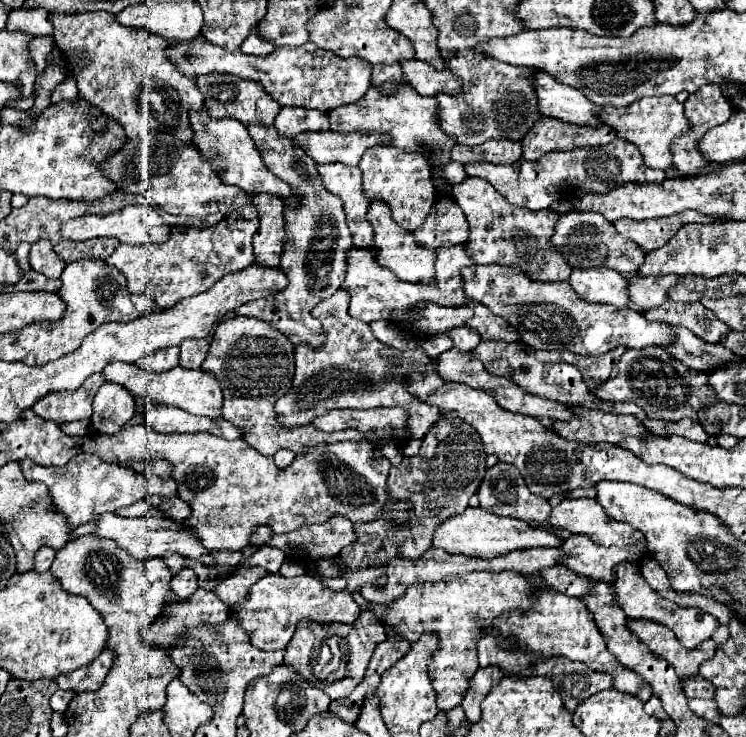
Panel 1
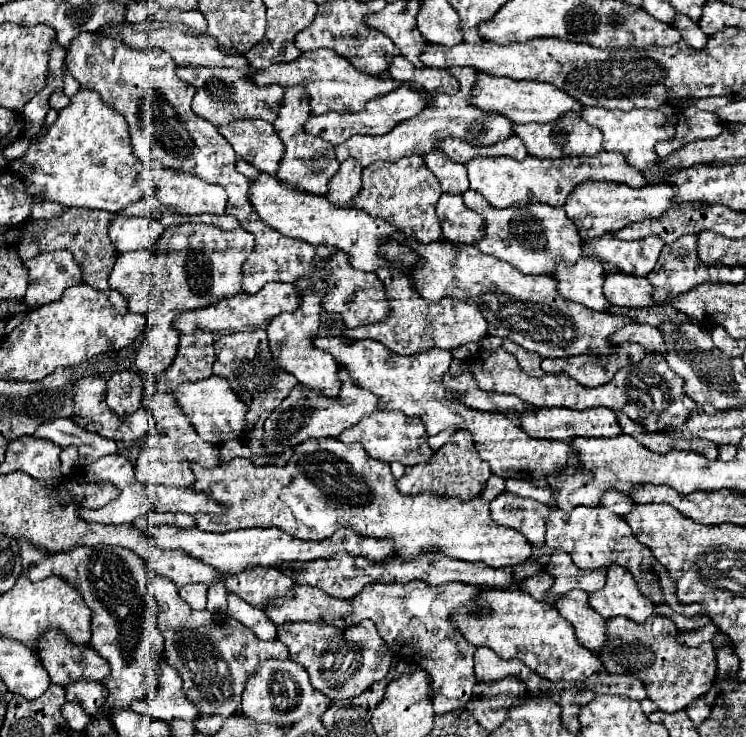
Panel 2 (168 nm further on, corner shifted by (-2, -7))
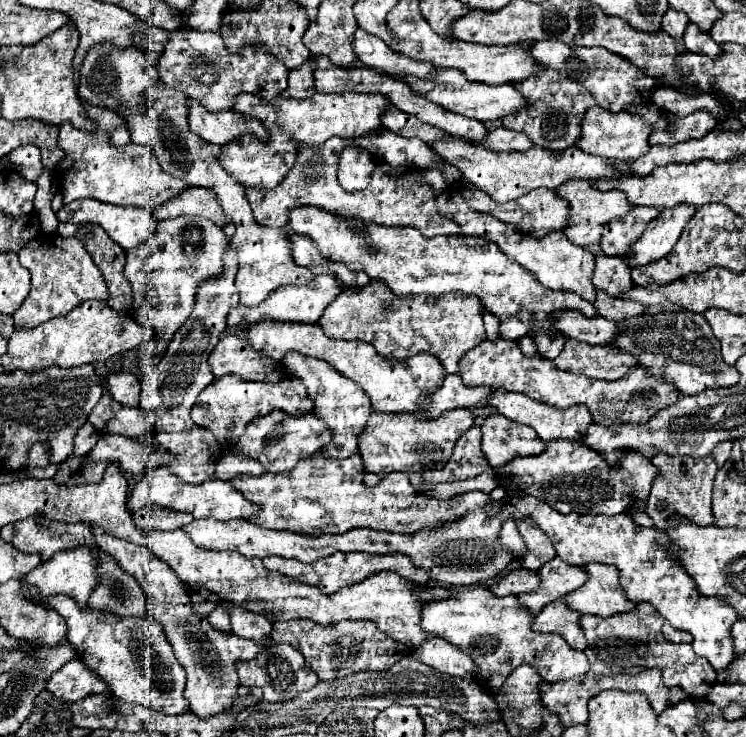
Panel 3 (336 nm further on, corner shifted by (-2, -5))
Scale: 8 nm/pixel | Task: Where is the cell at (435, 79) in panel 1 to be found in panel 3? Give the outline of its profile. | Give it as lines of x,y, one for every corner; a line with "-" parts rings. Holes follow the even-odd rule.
364,29
354,31
352,41
356,57
370,69
380,73
414,73
414,77
426,77
434,65
418,63
402,53
394,53
382,39
366,33

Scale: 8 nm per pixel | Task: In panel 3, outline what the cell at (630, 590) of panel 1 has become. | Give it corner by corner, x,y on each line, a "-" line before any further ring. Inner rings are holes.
588,563
584,569
588,573
588,581
564,597
564,603
570,609
602,617
634,609
636,603
626,601
626,595
622,593
618,569
600,563

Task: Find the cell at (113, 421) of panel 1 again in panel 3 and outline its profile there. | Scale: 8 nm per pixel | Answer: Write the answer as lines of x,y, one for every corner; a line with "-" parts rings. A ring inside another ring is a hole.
106,373
104,379
114,401
126,407
140,405
140,381
132,373

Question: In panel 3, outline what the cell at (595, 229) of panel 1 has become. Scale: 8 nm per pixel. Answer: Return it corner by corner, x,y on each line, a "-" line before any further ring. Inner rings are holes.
676,205
672,209
664,209
664,215
660,215
658,219
648,223
648,229
640,237
638,245
634,245
634,249
632,249
634,257
630,257
628,265
630,267
638,267
638,265
646,265
646,261
666,257
666,251
672,251
672,245
680,239
684,225
694,217
694,213
696,213
696,207
692,207
692,205

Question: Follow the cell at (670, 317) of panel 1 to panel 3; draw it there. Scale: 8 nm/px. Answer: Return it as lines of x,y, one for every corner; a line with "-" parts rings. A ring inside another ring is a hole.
596,291
596,301
594,307
598,309
598,315
610,321
624,321
630,317
636,317
638,313
644,313
644,305
628,301
628,299
620,299
620,297
608,297
608,293

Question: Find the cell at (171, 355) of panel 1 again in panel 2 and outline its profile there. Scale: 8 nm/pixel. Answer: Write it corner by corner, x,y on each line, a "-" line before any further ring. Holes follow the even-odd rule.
182,223
164,229
162,239
154,247
118,255
108,283
134,303
134,313
146,315
146,330
135,357
140,372
160,375
172,365
178,351
178,337
172,331
176,315
242,291
242,265
254,247
256,239
244,227
222,231
206,223

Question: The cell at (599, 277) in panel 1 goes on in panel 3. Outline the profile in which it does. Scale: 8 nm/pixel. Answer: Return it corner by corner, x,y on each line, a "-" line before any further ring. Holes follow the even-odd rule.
446,189
436,199
436,205
438,205
438,213
450,221
456,221
462,227
464,235
484,237
488,241
494,241
502,249
502,253
506,253
510,259
514,259
524,269
528,269
542,287
552,289
552,291
572,291
572,293
578,293
582,299
594,303
596,289
590,281
590,273
594,271
594,255
582,247
574,245
572,241
568,241
564,233
550,233
542,239
530,237
530,235
522,233
522,229
516,225
506,225
488,213
474,211
464,201
464,197
452,189

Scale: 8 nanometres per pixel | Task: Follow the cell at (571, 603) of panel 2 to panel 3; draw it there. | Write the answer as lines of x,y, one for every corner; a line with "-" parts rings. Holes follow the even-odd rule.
558,599
542,609
542,613
534,619
532,631
558,633
560,637
564,637
564,641
572,649
582,651
586,645
584,643
586,639
582,637
582,629
578,629
578,617
580,617
580,613
574,613
572,609
566,607
566,603
562,599

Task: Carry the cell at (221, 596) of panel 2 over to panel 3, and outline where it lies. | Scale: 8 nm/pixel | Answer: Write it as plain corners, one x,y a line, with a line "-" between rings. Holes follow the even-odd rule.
214,609
214,613
210,613
208,617
210,625
222,633
230,633
230,617
226,617
226,613
222,613
222,609

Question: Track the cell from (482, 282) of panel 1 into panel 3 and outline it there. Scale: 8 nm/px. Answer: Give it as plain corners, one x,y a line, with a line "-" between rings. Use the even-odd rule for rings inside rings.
298,207
290,211
290,221
286,227
294,229
296,233
308,235
314,245
318,245
318,249
326,253
326,257
342,261
348,269
364,271
370,279
384,283
398,297
440,297
446,293
462,291
466,295
478,297
490,313
500,317
500,321
504,321
506,317
522,317
522,321
534,317
536,323
532,325
532,331
548,329
550,333
554,333
556,329
552,325
546,325
546,321
538,321
538,317
550,317
550,313
558,309
578,309
580,313
586,313
586,317
596,315
596,309
588,301
580,299
576,293
542,289
542,285
538,285
538,281
534,281
534,277
530,277
530,273
526,273
522,265
510,261
510,257
506,257
492,241
486,241
482,237
426,239
416,229
386,229
374,223
368,223
366,229
350,229
346,219
314,207
-
366,245
370,245
372,249
368,251

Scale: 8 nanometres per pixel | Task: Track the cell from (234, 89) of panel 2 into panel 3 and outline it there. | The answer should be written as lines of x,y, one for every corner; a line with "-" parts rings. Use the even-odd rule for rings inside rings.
196,29
172,31
166,53
162,53
158,63
160,79
168,87
182,91
186,97
200,101
210,111
232,109
238,93
250,93
262,99
280,95
280,91
286,87
290,71
274,55
270,55
262,45
246,45
240,53
230,53
224,41
214,47
214,39
222,39
222,35

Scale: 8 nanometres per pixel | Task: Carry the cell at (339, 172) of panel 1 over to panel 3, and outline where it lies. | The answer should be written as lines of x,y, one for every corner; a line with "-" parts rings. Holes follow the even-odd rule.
344,147
338,159
338,183
346,191
362,191
370,183
374,167
376,165
370,153
358,147

